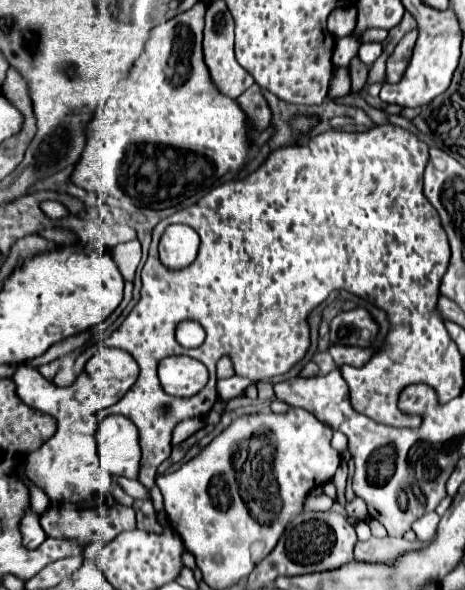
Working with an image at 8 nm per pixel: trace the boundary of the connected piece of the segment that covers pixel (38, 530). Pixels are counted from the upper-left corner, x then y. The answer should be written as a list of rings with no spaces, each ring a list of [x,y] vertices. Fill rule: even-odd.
[[[31,504],[27,506],[21,522],[19,522],[19,532],[23,536],[23,546],[29,550],[35,550],[43,544],[43,540],[47,538],[41,524],[39,524],[39,516],[31,510]]]

